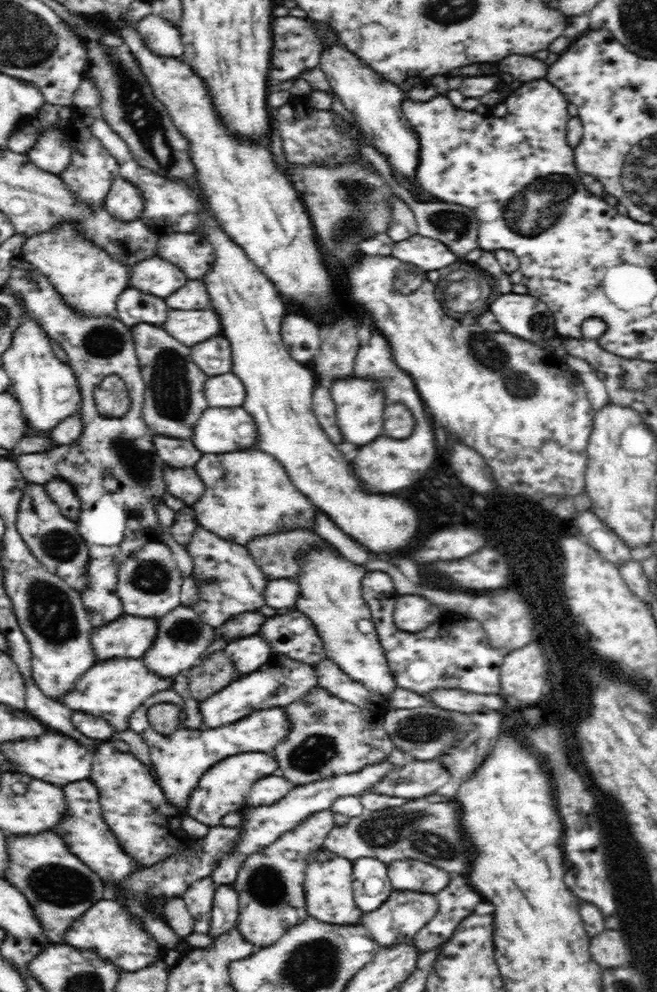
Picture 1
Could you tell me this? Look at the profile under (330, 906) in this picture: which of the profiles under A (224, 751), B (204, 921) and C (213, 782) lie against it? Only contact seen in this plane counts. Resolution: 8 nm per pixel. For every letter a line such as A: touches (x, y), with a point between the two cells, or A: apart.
A: apart
B: apart
C: apart

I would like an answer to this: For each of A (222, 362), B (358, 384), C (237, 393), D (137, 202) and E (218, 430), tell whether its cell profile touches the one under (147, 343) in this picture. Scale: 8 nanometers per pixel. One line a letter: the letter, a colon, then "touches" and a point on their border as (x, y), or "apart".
A: touches (196, 363)
B: apart
C: touches (204, 392)
D: apart
E: touches (197, 422)

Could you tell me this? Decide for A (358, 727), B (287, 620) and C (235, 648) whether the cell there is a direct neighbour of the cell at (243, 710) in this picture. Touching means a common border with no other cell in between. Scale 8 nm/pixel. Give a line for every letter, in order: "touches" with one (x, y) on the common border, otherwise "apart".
A: touches (303, 696)
B: touches (293, 657)
C: touches (256, 668)

